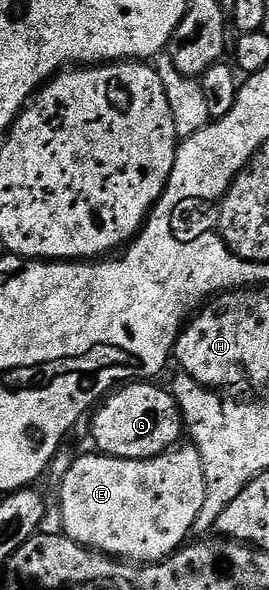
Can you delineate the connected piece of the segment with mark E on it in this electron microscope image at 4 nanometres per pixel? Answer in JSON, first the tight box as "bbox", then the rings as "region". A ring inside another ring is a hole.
{"bbox":[60,445,205,565],"region":[[[178,445],[153,459],[116,459],[114,455],[92,454],[79,456],[61,479],[60,530],[84,547],[137,565],[168,559],[193,535],[193,526],[203,506],[205,478],[197,448]]]}

